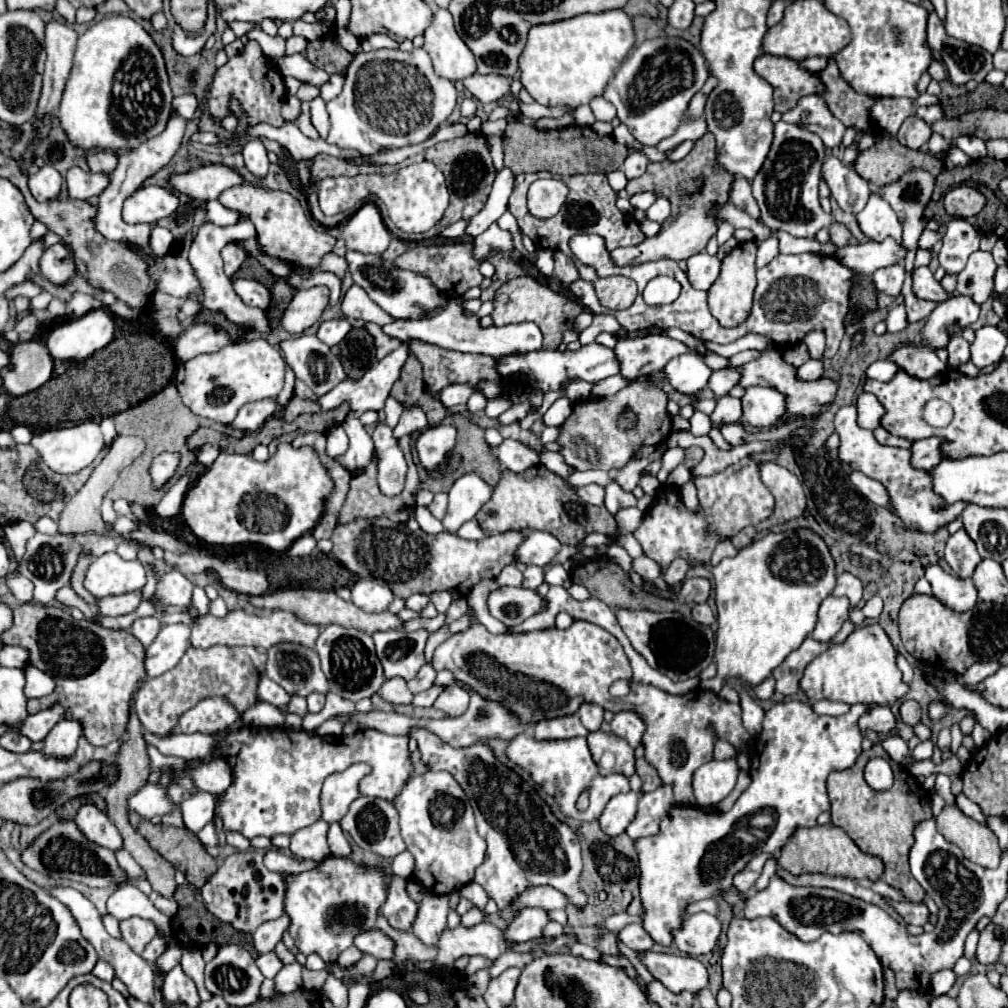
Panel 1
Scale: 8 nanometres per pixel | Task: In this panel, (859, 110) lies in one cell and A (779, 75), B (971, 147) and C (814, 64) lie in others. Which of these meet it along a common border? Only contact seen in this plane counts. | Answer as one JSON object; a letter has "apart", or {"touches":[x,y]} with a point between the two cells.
{"A":{"touches":[823,83]},"B":"apart","C":{"touches":[825,67]}}

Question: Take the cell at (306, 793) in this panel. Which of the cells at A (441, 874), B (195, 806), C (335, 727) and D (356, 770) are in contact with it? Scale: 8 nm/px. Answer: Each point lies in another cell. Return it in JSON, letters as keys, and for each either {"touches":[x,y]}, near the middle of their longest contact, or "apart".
{"A":{"touches":[401,788]},"B":{"touches":[215,807]},"C":{"touches":[329,735]},"D":{"touches":[341,771]}}

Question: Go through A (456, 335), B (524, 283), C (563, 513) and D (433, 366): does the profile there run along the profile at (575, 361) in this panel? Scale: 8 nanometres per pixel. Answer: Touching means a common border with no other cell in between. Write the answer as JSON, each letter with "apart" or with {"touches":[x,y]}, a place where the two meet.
{"A":{"touches":[519,355]},"B":{"touches":[549,350]},"C":"apart","D":{"touches":[500,372]}}

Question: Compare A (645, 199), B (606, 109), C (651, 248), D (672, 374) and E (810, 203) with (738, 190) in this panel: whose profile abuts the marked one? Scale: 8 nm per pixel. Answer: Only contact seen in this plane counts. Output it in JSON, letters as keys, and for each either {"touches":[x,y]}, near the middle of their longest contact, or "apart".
{"A":"apart","B":"apart","C":{"touches":[731,188]},"D":"apart","E":{"touches":[756,200]}}

